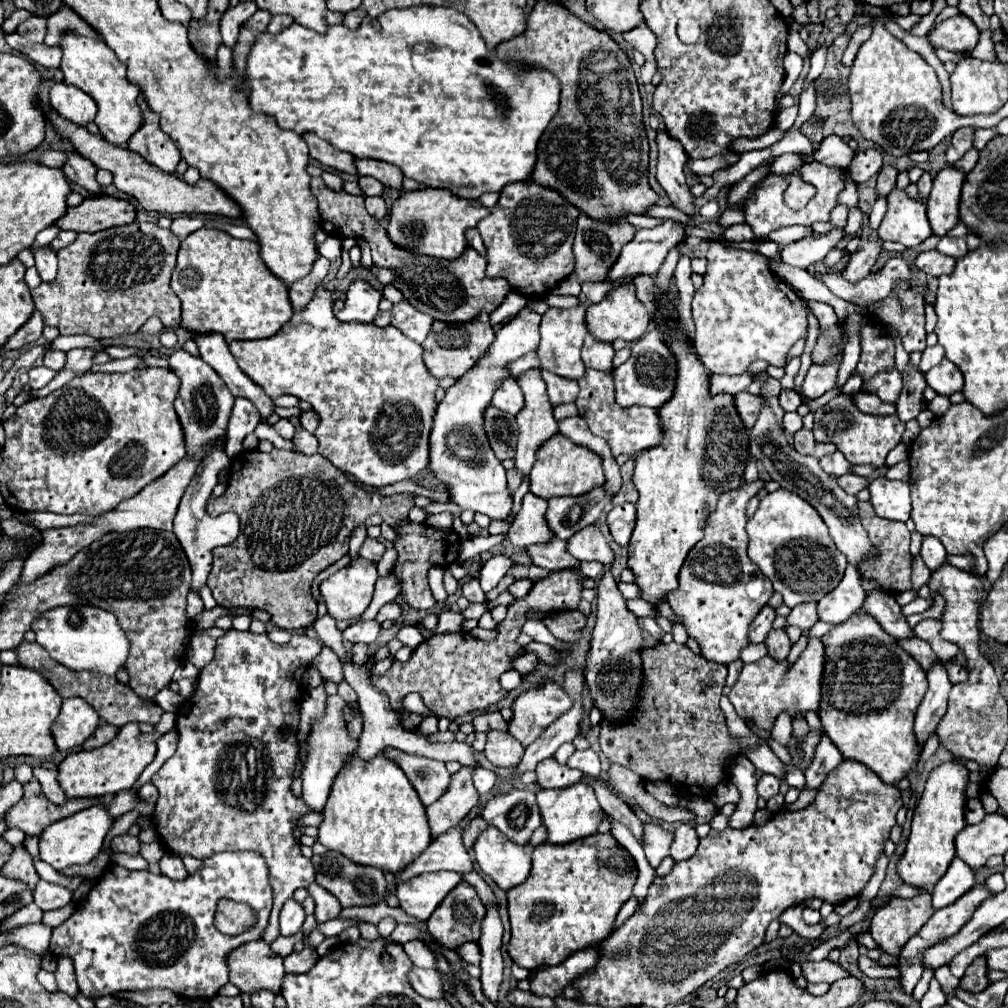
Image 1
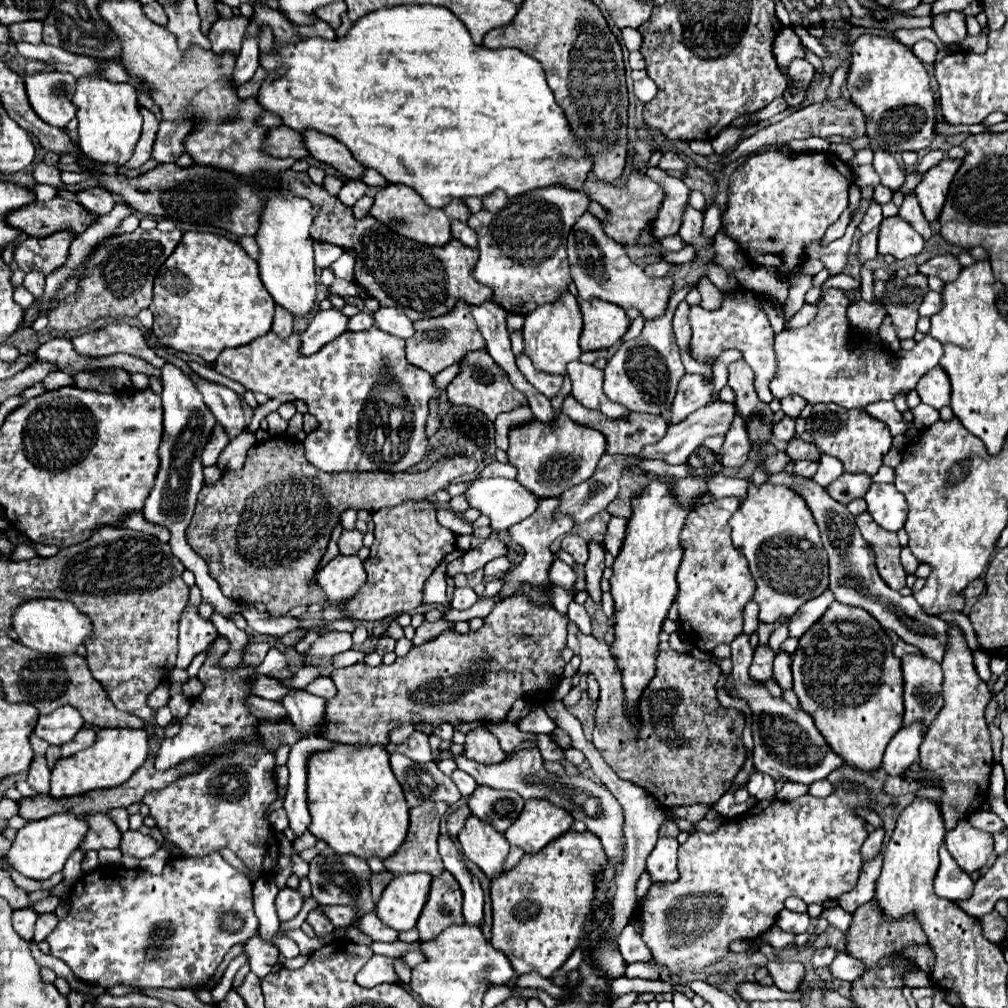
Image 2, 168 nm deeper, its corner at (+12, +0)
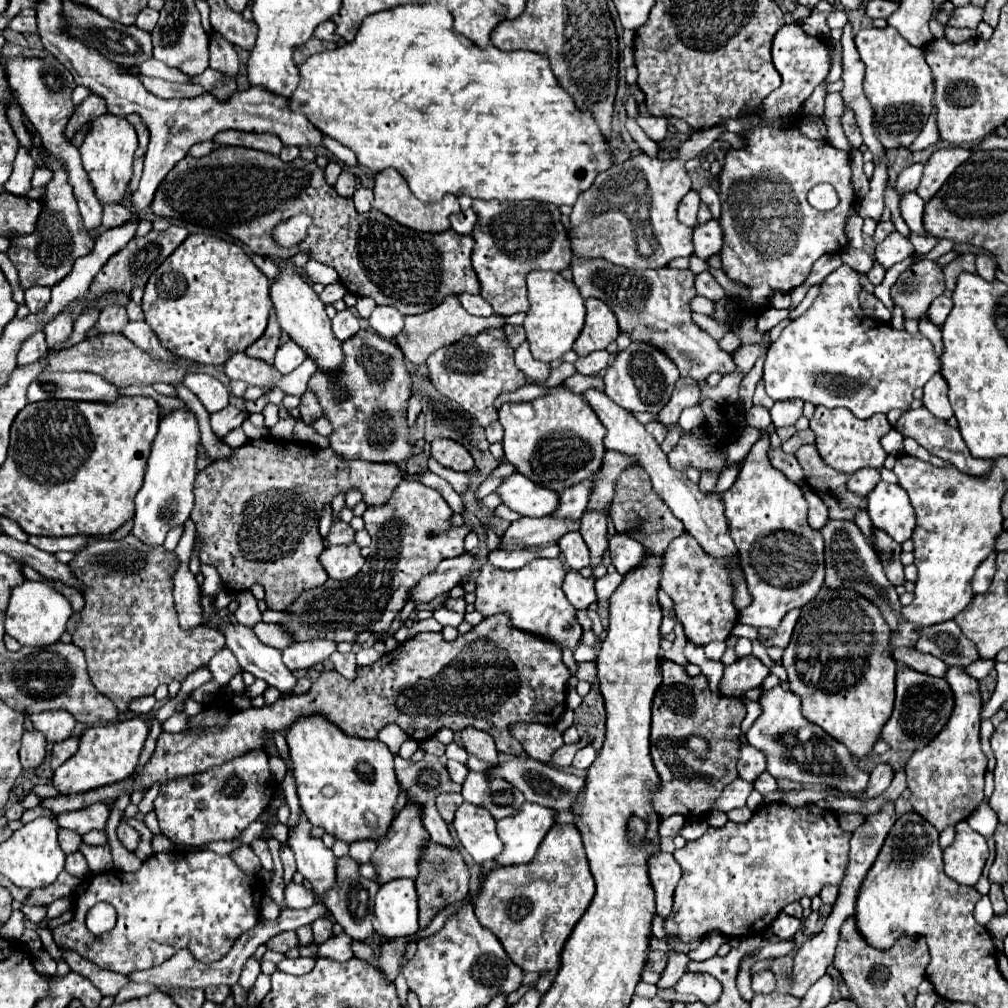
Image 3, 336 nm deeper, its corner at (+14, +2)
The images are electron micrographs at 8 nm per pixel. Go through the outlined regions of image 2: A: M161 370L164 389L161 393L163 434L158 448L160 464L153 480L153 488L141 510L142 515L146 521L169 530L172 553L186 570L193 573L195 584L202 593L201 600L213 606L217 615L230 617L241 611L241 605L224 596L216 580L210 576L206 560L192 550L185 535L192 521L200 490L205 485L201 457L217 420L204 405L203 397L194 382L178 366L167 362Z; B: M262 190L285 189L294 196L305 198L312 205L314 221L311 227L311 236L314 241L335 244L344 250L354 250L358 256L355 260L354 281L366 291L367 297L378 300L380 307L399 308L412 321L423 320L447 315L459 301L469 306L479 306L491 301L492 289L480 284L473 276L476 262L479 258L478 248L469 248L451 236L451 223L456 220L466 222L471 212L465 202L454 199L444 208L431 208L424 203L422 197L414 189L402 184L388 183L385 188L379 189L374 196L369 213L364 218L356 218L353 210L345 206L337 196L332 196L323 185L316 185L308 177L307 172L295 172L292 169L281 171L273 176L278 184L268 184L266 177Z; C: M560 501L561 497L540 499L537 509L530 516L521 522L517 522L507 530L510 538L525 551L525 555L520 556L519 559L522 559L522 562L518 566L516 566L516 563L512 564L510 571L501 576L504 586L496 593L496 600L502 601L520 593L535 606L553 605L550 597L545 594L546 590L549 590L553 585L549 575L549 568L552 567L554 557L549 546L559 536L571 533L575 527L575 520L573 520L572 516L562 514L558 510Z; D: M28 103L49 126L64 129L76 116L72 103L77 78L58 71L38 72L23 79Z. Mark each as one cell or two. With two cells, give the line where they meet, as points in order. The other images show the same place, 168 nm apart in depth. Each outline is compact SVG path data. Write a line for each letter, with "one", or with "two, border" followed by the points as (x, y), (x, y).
A: one
B: two, border (368, 213), (393, 231), (422, 243), (442, 245), (451, 239)
C: one
D: one

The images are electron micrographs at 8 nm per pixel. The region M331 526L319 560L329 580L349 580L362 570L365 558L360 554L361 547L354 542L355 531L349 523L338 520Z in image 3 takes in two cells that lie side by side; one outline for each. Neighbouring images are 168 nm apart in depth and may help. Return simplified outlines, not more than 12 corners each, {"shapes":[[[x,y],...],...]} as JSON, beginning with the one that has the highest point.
{"shapes":[[[334,522],[326,545],[353,544],[355,531],[349,523]],[[356,542],[326,545],[319,560],[328,579],[349,580],[365,564]]]}

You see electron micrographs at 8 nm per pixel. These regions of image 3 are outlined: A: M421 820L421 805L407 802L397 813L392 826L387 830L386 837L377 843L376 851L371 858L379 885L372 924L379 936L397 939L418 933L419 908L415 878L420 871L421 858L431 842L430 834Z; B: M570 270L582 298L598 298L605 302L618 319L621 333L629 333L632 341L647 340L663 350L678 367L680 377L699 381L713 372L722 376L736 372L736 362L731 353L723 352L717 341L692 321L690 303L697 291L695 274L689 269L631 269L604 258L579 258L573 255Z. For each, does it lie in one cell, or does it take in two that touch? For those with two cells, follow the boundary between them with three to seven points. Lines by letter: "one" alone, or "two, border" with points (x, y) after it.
A: two, border (414, 879), (412, 877), (398, 877), (379, 885)
B: one

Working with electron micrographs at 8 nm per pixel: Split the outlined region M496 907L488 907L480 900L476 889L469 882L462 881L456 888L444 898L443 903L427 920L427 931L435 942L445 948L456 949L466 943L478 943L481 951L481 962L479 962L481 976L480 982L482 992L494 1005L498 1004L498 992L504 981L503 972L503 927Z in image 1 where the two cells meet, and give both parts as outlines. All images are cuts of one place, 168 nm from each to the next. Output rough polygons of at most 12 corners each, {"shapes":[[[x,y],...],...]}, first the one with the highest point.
{"shapes":[[[462,881],[427,920],[435,942],[477,943],[488,906]],[[488,907],[479,962],[482,992],[494,1005],[504,981],[503,927]]]}

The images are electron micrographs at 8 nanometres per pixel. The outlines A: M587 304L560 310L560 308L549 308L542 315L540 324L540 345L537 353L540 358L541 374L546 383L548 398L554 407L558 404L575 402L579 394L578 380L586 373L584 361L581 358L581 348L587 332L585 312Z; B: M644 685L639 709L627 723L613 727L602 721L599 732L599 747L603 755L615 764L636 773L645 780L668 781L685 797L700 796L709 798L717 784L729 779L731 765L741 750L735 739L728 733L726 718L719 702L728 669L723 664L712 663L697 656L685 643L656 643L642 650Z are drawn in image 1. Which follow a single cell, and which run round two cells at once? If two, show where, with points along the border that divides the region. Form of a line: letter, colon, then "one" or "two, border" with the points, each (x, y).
A: two, border (541, 371), (551, 371), (555, 375), (577, 381)
B: one

